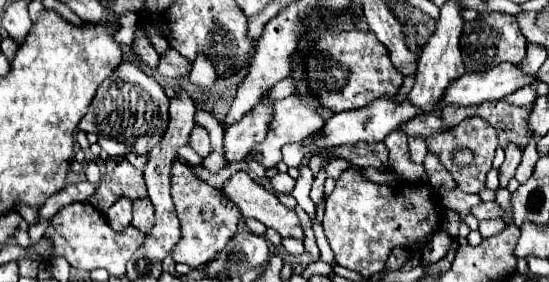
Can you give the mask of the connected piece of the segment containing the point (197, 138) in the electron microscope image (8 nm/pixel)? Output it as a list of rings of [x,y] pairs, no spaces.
[[[194,125],[194,131],[190,133],[190,147],[196,149],[202,157],[208,157],[212,153],[212,145],[210,145],[210,137],[208,131],[200,125]]]

